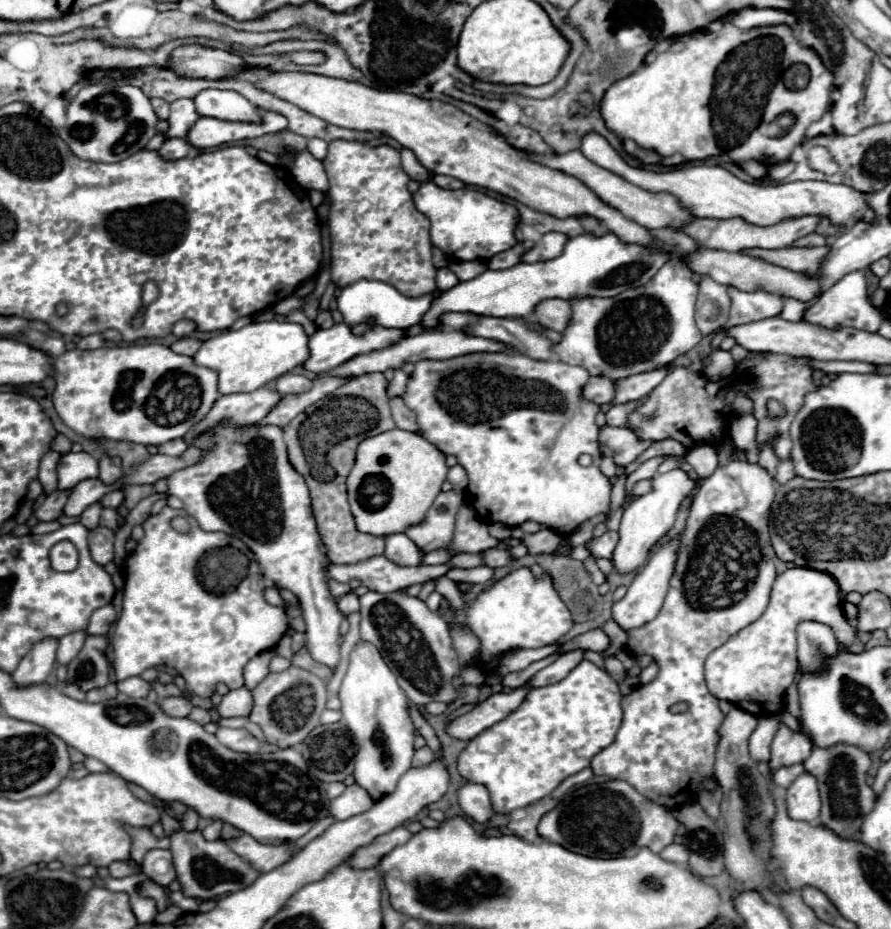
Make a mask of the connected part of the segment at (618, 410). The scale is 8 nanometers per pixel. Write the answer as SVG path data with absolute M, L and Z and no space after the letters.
M627 401L627 403L621 403L621 405L613 405L607 411L607 425L625 427L627 425L627 417L635 411L635 407L637 407L637 401Z

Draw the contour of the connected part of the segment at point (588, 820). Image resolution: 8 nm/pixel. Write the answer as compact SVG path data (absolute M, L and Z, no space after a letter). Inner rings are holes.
M611 779L597 785L577 787L569 797L561 799L555 809L545 813L539 821L539 835L551 843L557 843L573 853L589 857L629 857L641 847L661 853L673 843L679 821L673 817L671 809L645 799L627 781Z

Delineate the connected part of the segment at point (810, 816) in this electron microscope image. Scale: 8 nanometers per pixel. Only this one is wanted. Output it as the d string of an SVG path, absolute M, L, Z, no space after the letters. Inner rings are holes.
M803 773L793 781L793 785L785 791L787 811L791 819L813 823L819 817L821 797L817 789L817 779L809 773Z

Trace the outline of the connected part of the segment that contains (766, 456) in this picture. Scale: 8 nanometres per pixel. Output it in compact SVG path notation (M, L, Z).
M767 441L767 443L761 447L761 457L759 457L761 467L765 467L771 475L775 475L775 465L777 465L777 461L779 461L779 459L777 459L773 447L771 447L771 441Z

